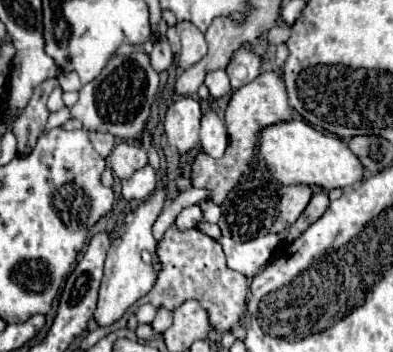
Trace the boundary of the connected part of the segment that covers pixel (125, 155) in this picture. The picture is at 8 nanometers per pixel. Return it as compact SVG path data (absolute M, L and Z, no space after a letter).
M123 141L115 145L115 149L111 151L109 165L119 179L127 179L133 175L133 171L147 165L147 153L145 149L141 149L141 145Z

